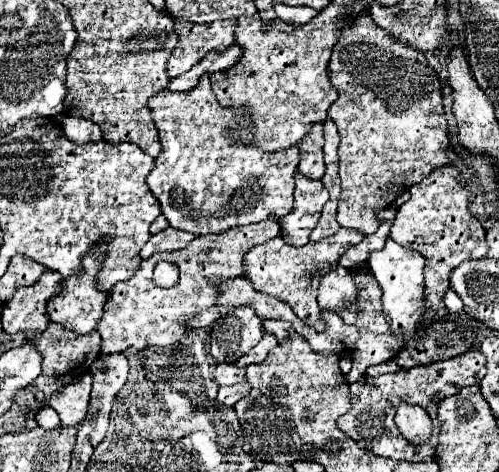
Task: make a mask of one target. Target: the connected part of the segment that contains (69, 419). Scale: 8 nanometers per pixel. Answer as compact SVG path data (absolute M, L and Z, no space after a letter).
M89 371L81 377L77 377L73 383L65 385L63 391L53 393L51 397L45 397L41 393L37 397L37 401L45 401L59 413L61 427L73 427L85 419L87 405L89 405L89 391L93 385L93 375L95 373Z

